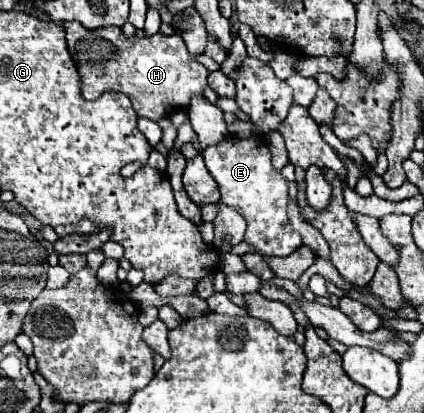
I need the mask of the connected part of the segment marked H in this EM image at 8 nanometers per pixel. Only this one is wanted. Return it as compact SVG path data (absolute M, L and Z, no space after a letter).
M61 22L61 26L67 32L67 46L69 52L73 56L73 60L77 62L79 74L83 78L83 98L85 100L95 100L99 98L103 92L107 90L115 90L115 92L123 92L125 96L129 96L137 116L145 116L151 120L159 120L163 116L171 116L173 110L181 110L187 108L191 102L193 94L203 96L203 88L207 86L207 68L195 60L189 60L187 48L183 44L183 38L179 36L163 36L163 34L155 34L155 36L131 36L125 38L121 28L109 26L109 28L97 28L97 30L87 30L83 28L83 24L79 22Z

